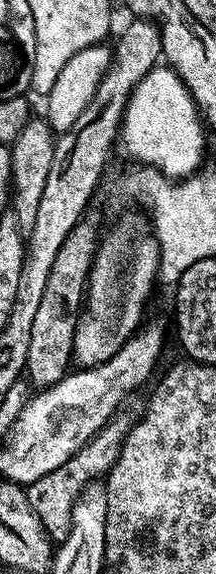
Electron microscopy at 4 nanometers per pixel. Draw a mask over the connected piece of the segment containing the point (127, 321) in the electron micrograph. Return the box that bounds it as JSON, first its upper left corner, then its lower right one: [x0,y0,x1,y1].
[73,213,159,367]

